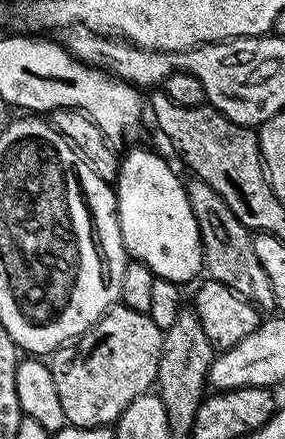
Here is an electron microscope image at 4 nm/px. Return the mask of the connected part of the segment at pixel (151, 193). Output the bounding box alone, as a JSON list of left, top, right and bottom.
[114,149,204,283]

